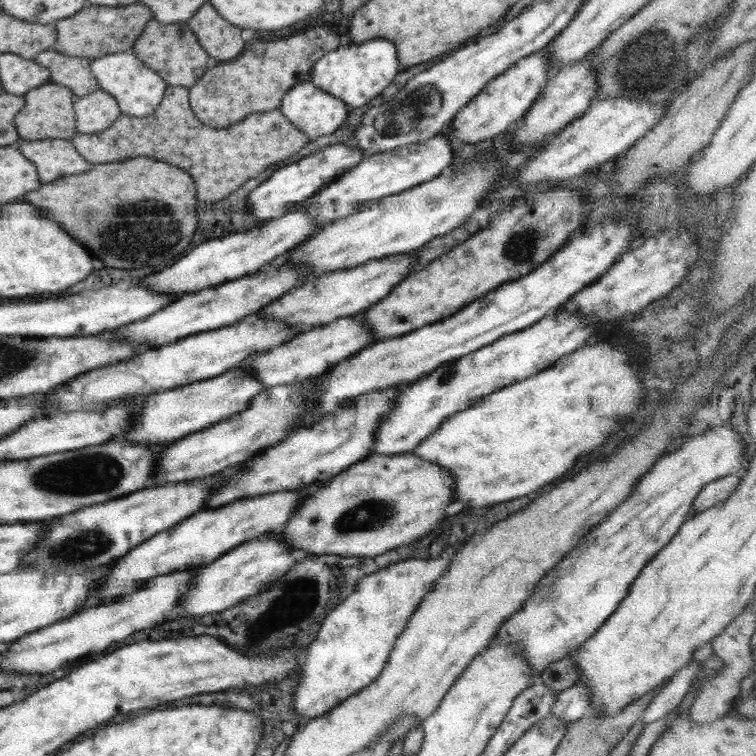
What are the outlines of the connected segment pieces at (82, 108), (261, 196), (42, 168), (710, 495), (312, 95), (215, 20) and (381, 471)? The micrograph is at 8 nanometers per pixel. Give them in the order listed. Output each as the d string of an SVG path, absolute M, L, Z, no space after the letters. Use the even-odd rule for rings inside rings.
M100 88L88 96L76 98L73 109L75 129L82 134L102 132L121 115L116 99Z
M334 144L334 146L326 146L324 150L319 150L301 158L298 162L276 170L262 186L254 188L250 192L250 196L246 198L248 208L245 213L254 217L259 224L278 218L294 205L302 204L304 200L311 198L312 195L320 192L325 186L332 184L345 172L352 170L364 158L364 153L356 145Z
M18 138L17 142L20 144L18 150L36 166L40 182L43 184L71 174L82 174L92 168L92 164L78 154L71 139Z
M726 475L709 482L696 497L694 504L691 505L691 514L694 516L699 512L708 510L722 502L725 502L732 496L736 486L740 484L741 478L735 475Z
M310 80L293 86L282 98L280 110L298 130L314 140L338 130L346 120L349 106Z
M204 3L204 6L199 8L187 23L200 46L208 52L208 56L216 60L224 60L224 62L231 60L249 43L240 37L242 28L224 22L224 18L220 18L220 14L210 4Z
M373 453L323 483L321 488L302 501L284 528L268 532L267 536L282 538L296 550L306 550L314 555L378 556L426 536L445 519L448 520L444 510L452 504L452 488L452 476L440 465L430 464L423 458L416 458L414 454L386 456Z

